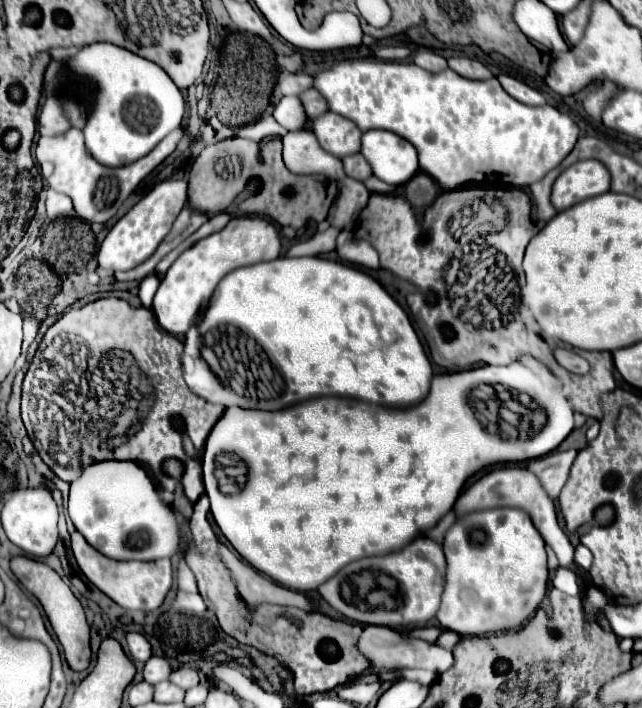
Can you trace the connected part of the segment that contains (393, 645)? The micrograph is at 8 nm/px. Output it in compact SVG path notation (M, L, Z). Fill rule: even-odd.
M365 626L359 642L359 652L369 660L373 668L385 668L385 670L399 670L399 668L427 668L435 674L443 674L453 664L453 654L435 646L435 643L425 642L419 638L401 636L397 630L387 626Z

